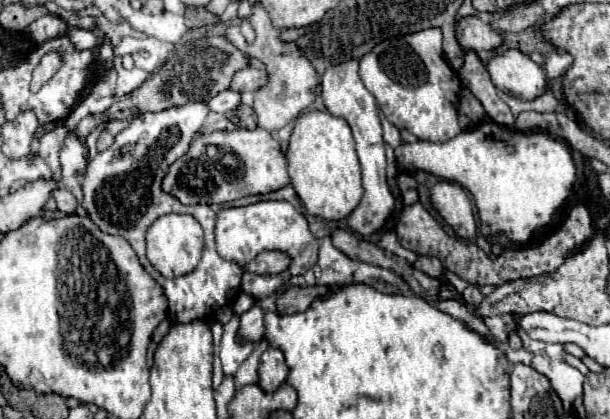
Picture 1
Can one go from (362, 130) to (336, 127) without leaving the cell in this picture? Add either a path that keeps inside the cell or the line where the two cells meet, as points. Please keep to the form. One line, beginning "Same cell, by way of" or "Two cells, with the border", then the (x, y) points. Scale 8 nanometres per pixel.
Two cells, with the border (326, 110), (331, 115), (342, 117), (347, 121), (356, 143), (364, 193), (361, 202), (353, 209)

